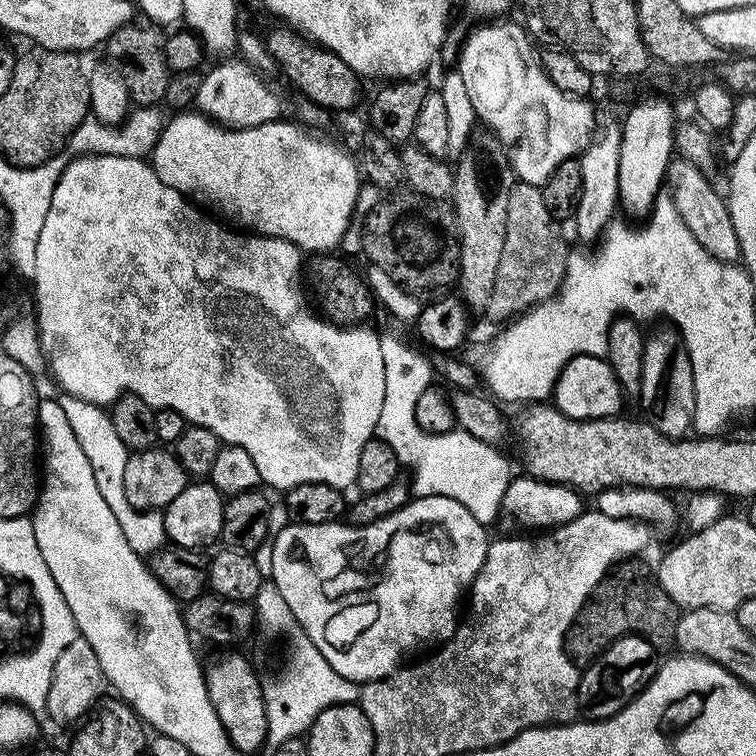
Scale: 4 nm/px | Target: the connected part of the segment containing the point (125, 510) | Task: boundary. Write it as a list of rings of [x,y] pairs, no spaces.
[[[67,394],[61,395],[59,402],[62,410],[66,410],[66,419],[70,422],[70,430],[74,430],[78,438],[78,446],[82,446],[82,451],[94,470],[94,482],[98,482],[98,490],[102,490],[106,506],[114,510],[114,518],[118,518],[118,526],[122,526],[132,549],[141,554],[151,554],[165,547],[163,515],[159,511],[140,512],[130,506],[130,502],[126,502],[126,486],[122,478],[126,475],[126,462],[130,453],[122,438],[118,438],[114,431],[111,415],[101,405],[91,404]]]

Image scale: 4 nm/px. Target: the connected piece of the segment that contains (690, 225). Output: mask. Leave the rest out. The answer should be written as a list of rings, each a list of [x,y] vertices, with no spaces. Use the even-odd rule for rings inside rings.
[[[693,164],[683,166],[684,168],[669,167],[666,177],[666,192],[672,195],[671,207],[686,222],[686,230],[698,238],[702,250],[723,264],[736,264],[740,260],[740,243],[738,234],[734,234],[734,222],[730,218],[725,197],[716,193],[716,188],[707,180],[703,169]]]

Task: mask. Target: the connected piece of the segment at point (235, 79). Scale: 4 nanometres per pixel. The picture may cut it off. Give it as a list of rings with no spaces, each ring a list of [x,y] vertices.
[[[224,58],[200,80],[196,88],[196,104],[209,120],[223,124],[225,128],[253,128],[270,124],[281,119],[284,100],[263,80],[259,71],[241,58]]]

